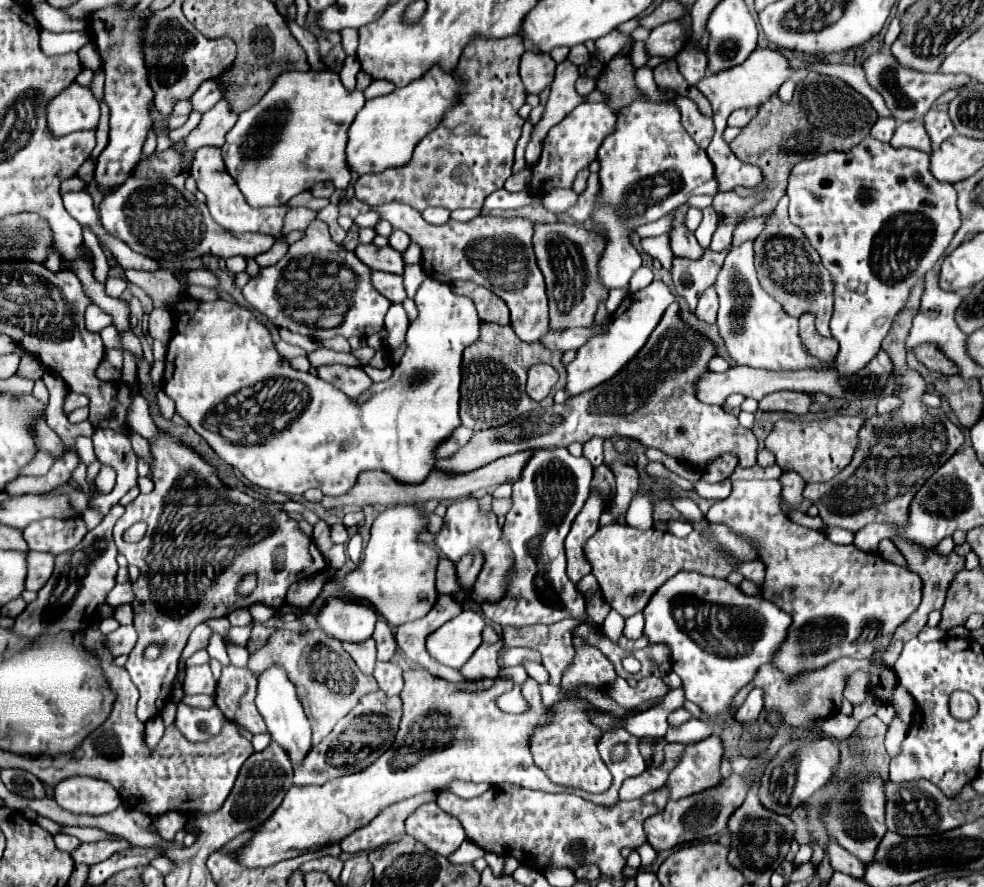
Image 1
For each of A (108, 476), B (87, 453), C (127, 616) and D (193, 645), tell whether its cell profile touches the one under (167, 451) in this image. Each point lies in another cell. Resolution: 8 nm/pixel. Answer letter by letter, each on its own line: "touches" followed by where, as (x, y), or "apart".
A: apart
B: apart
C: touches (133, 612)
D: touches (188, 638)

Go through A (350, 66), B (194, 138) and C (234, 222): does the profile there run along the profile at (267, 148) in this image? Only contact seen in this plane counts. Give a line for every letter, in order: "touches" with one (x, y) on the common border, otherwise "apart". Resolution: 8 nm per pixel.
A: touches (343, 85)
B: touches (230, 130)
C: touches (241, 191)

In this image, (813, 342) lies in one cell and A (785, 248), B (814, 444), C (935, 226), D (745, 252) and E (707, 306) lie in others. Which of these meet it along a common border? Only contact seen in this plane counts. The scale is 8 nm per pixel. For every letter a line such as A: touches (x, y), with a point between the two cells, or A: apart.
A: touches (806, 312)
B: apart
C: touches (838, 347)
D: touches (805, 347)
E: apart

